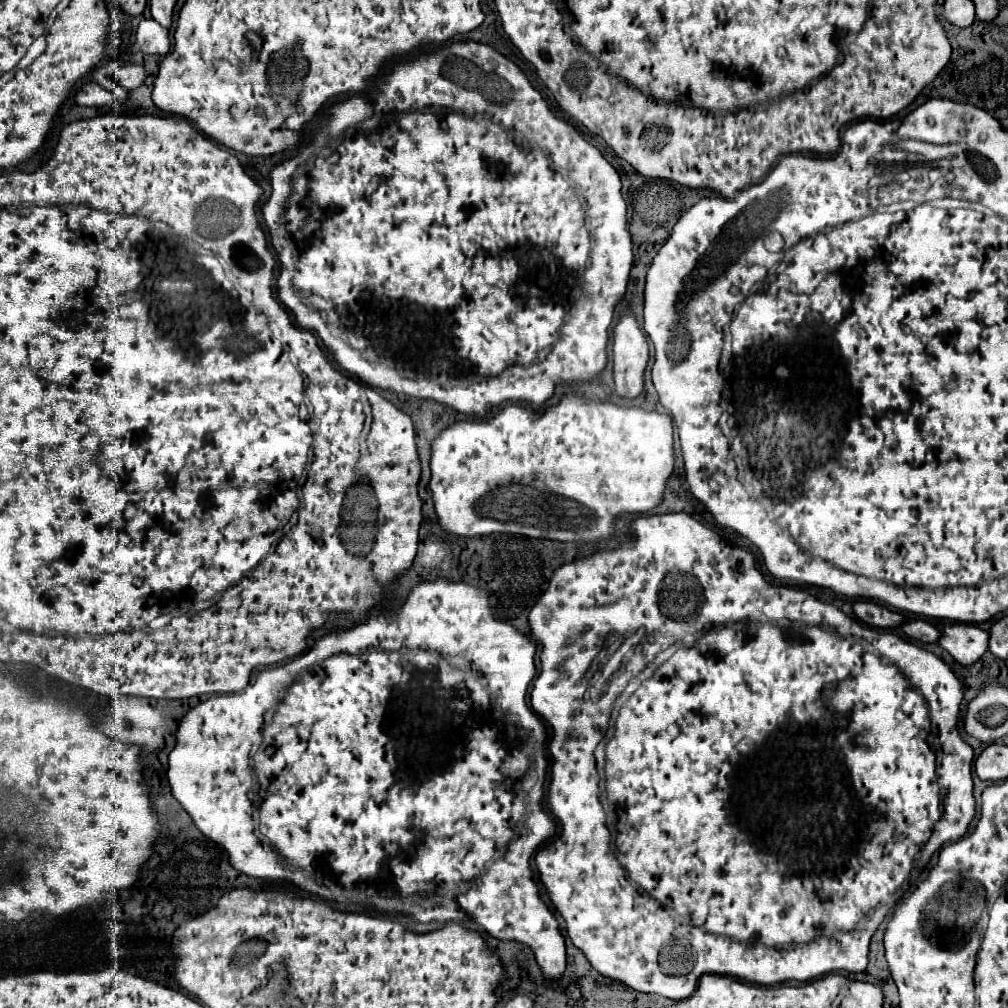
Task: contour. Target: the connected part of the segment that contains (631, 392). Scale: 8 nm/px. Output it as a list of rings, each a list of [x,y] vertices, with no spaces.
[[[627,308],[613,328],[615,392],[633,400],[643,390],[643,372],[649,362],[649,344],[635,314]]]

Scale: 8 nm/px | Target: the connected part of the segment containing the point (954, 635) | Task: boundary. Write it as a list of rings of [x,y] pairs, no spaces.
[[[949,624],[941,630],[941,640],[937,640],[959,664],[975,664],[989,644],[989,632],[973,624]]]

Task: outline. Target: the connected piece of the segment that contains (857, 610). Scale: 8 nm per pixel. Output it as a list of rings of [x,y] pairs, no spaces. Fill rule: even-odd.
[[[855,602],[853,616],[875,628],[897,628],[905,620],[899,612],[893,612],[875,602]]]

